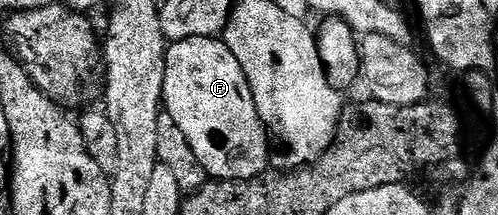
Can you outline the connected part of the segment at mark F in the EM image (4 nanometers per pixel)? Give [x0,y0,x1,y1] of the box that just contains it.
[162,37,268,181]

